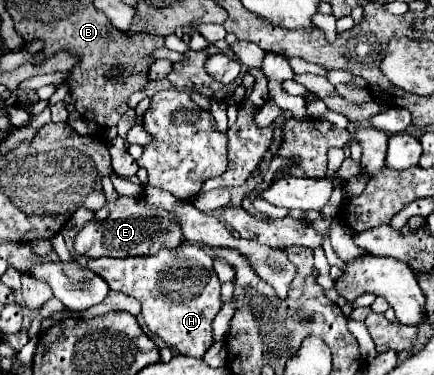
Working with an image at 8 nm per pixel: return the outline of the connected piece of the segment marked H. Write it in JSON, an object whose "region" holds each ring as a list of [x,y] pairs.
{"region":[[[190,242],[174,250],[162,250],[152,256],[126,256],[126,258],[96,258],[88,260],[88,270],[102,276],[110,290],[122,292],[136,298],[142,304],[142,318],[152,334],[162,338],[168,346],[176,346],[180,354],[202,358],[202,354],[212,346],[212,320],[220,310],[220,280],[212,266],[212,256],[200,246]]]}

